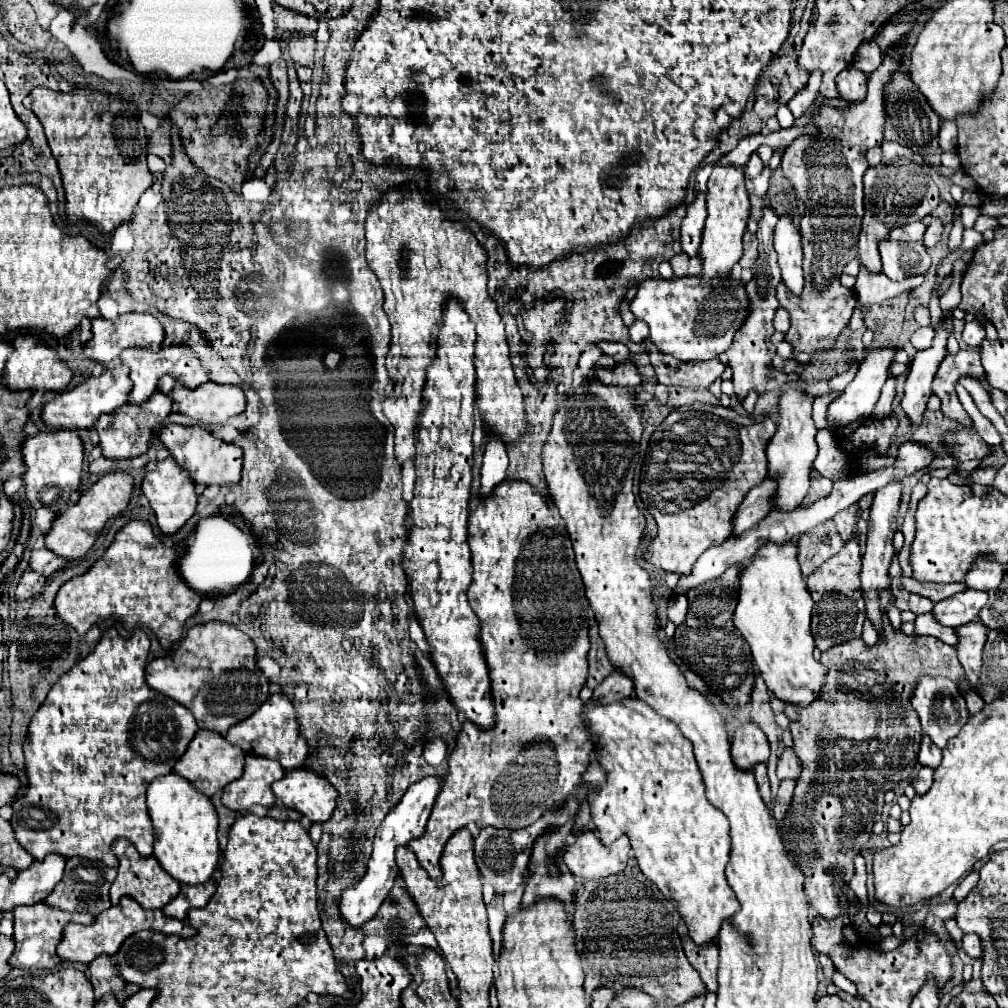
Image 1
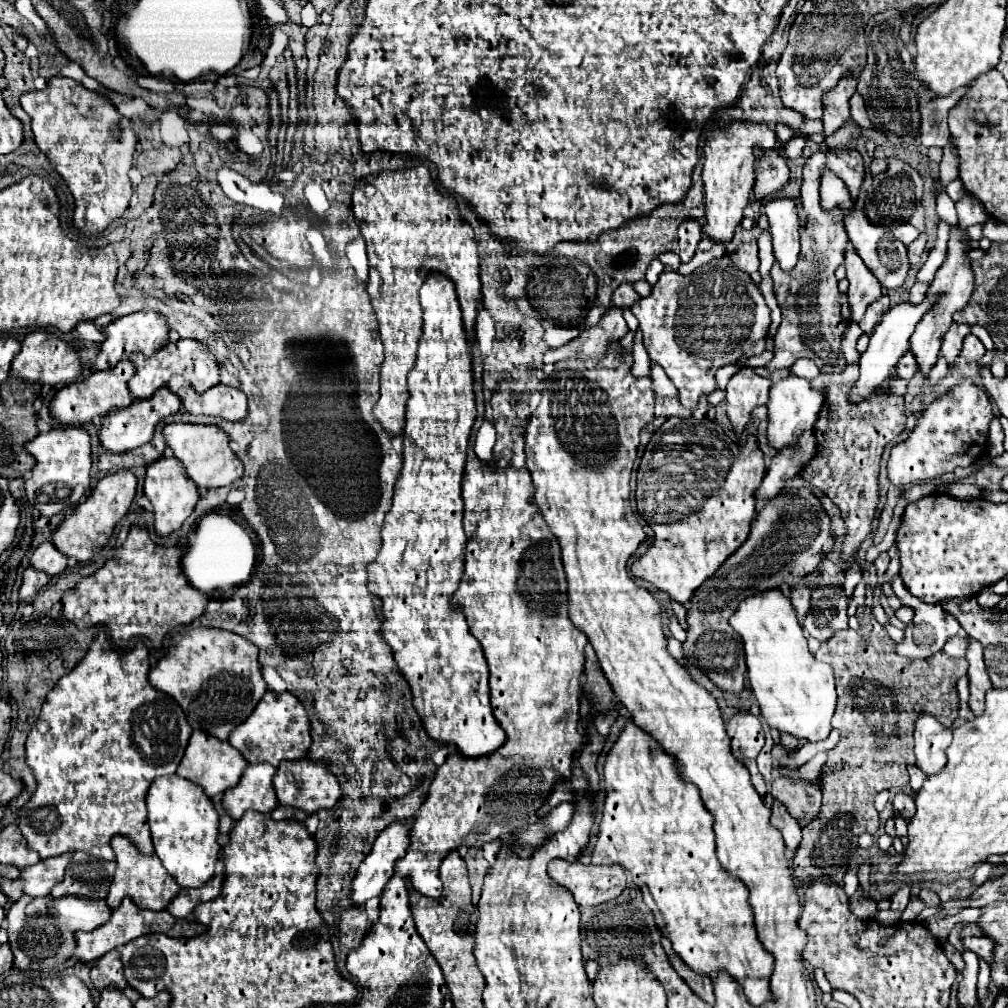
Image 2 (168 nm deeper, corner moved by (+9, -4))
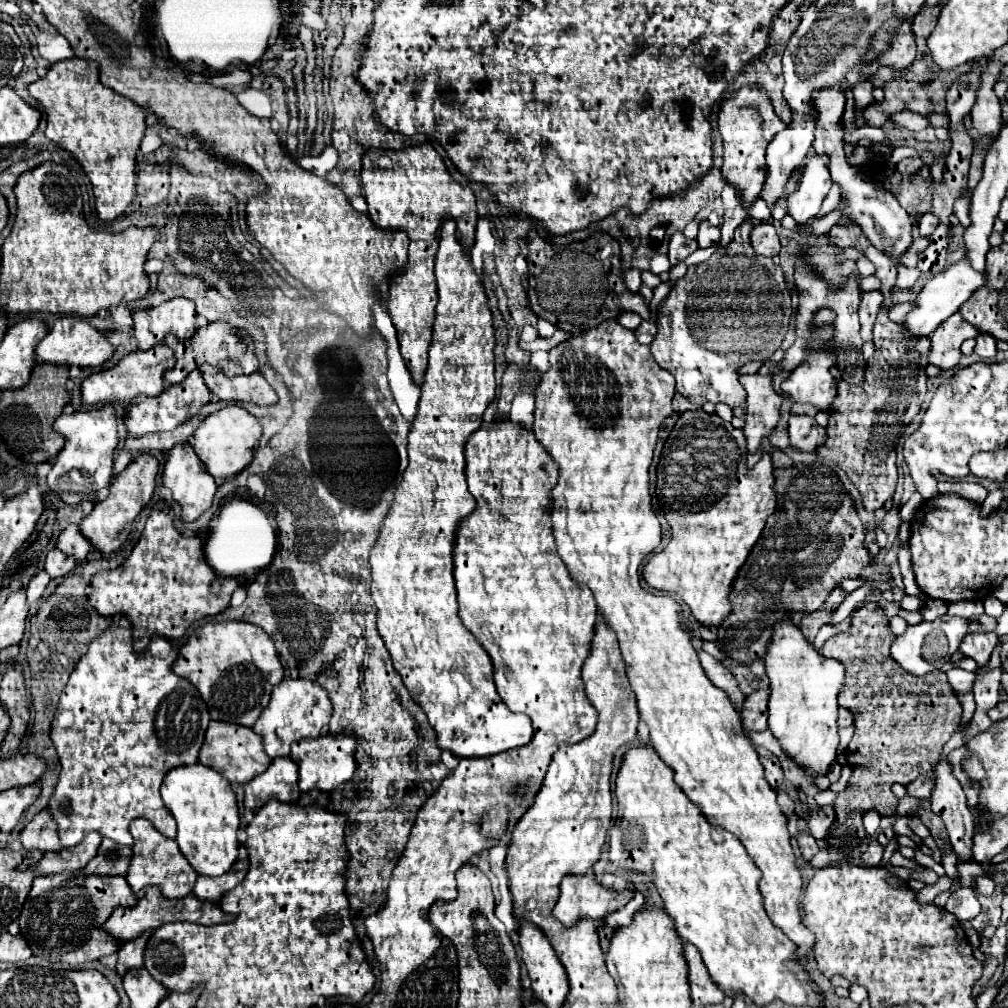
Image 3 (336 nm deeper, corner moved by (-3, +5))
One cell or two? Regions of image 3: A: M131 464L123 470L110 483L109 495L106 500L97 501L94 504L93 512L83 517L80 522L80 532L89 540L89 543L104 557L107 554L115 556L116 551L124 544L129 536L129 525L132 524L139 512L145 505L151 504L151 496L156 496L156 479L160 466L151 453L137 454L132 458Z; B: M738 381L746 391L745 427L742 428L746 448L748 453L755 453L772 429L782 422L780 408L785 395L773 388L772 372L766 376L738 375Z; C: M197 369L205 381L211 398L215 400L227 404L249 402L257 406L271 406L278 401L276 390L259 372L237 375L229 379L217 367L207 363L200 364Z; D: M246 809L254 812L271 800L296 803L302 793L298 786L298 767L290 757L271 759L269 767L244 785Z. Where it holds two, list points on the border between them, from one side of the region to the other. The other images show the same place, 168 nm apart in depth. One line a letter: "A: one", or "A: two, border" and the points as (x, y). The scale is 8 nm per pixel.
A: one
B: one
C: one
D: one

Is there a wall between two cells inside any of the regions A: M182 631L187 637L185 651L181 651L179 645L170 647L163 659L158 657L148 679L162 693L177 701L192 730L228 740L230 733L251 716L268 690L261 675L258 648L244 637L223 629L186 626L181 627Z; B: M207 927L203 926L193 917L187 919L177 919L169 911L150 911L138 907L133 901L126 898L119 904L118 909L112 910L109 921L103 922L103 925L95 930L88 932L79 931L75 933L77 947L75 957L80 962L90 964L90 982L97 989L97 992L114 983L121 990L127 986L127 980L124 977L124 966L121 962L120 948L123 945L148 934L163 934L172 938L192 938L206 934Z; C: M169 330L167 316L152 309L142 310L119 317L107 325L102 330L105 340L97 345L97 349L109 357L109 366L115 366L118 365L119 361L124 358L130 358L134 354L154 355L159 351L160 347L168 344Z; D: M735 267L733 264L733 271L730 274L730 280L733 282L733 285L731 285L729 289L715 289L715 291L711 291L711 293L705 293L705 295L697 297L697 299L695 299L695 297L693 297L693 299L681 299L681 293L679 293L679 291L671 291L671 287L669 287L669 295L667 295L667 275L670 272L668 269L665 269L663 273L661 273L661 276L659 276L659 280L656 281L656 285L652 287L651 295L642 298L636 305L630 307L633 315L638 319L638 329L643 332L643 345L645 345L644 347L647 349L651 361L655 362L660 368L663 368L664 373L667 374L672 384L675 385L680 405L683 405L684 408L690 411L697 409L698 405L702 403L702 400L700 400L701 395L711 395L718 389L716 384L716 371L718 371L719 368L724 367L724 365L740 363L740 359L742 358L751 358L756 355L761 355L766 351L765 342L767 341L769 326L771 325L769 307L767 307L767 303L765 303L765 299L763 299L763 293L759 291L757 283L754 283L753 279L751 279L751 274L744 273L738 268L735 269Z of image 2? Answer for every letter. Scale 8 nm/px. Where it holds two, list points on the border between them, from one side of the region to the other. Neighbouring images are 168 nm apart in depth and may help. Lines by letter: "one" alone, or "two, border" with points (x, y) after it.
A: one
B: two, border (118, 949), (113, 948), (105, 952), (91, 965)
C: one
D: one

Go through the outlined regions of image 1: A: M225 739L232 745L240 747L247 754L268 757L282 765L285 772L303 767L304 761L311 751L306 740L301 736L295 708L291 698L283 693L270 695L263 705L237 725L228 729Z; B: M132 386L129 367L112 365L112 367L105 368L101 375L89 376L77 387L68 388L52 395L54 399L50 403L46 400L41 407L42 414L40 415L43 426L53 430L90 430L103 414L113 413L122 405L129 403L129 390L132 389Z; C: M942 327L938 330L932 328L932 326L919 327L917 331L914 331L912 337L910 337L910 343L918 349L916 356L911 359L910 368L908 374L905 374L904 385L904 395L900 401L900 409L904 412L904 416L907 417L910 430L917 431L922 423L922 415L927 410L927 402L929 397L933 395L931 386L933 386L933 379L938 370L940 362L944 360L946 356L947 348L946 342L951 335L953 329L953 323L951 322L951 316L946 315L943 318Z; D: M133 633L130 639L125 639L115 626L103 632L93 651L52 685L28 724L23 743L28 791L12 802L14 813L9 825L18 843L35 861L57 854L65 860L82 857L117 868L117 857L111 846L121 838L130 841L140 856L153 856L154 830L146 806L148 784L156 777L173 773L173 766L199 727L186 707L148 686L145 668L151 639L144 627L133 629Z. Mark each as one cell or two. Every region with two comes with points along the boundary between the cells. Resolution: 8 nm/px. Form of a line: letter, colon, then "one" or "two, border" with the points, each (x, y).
A: one
B: one
C: two, border (935, 330), (931, 345), (928, 348), (918, 350)
D: one

